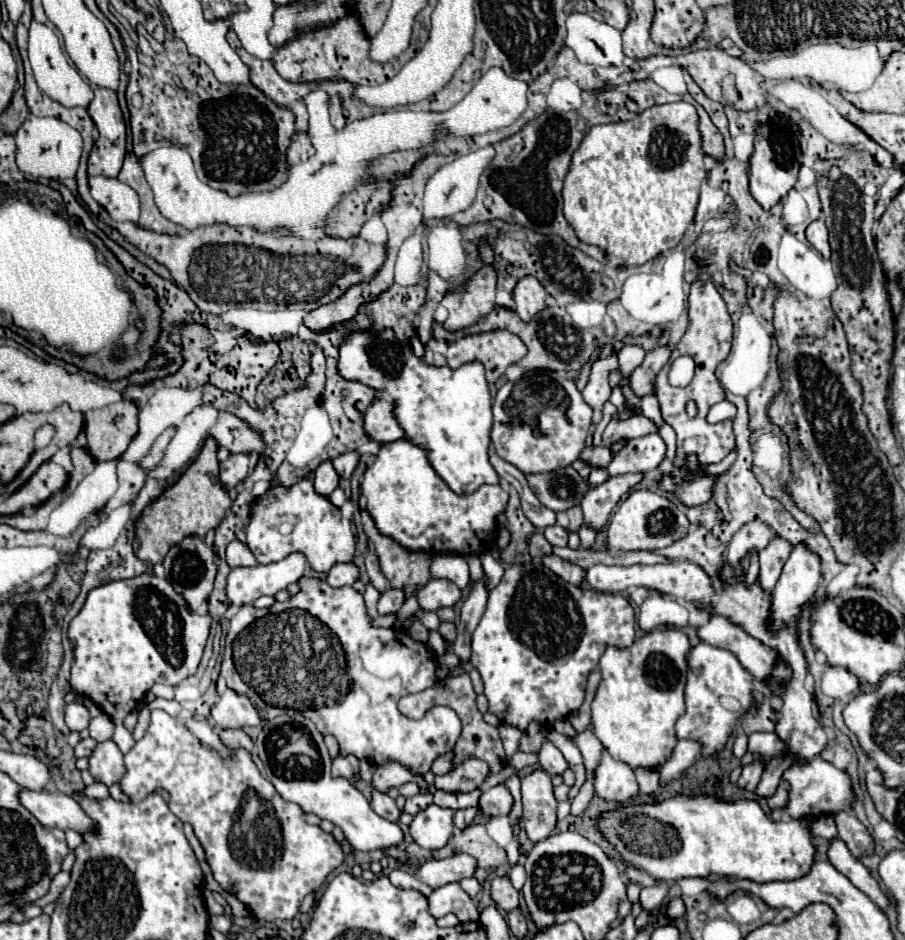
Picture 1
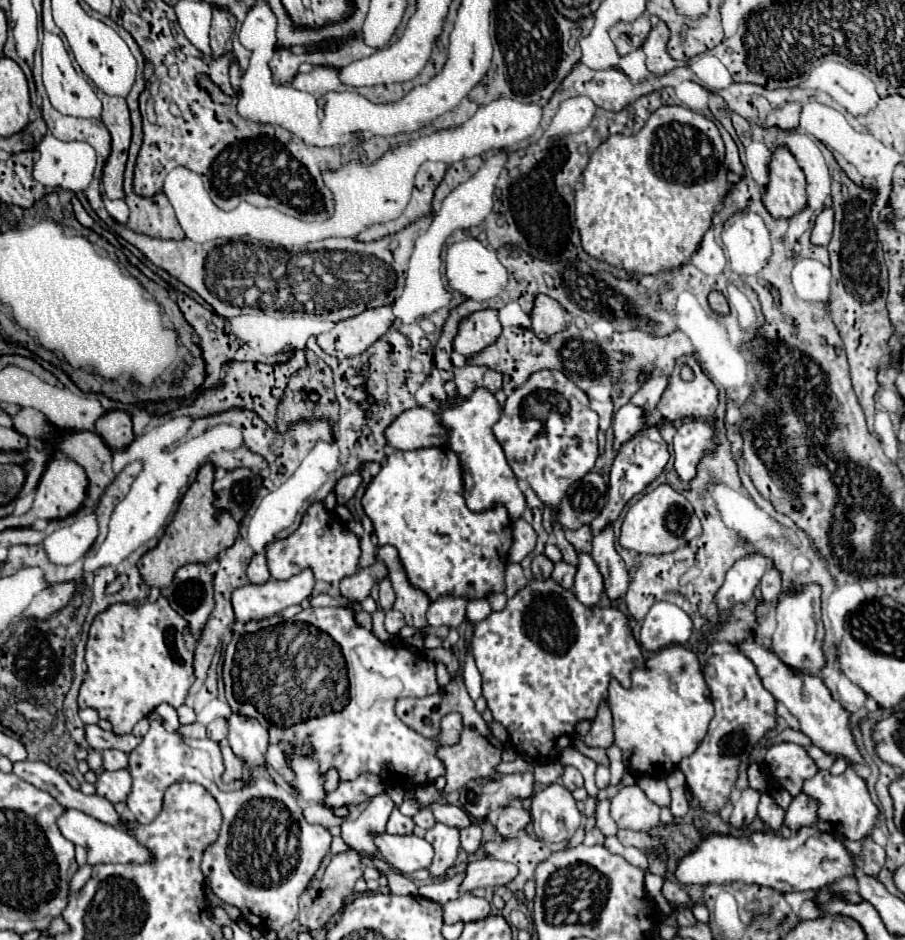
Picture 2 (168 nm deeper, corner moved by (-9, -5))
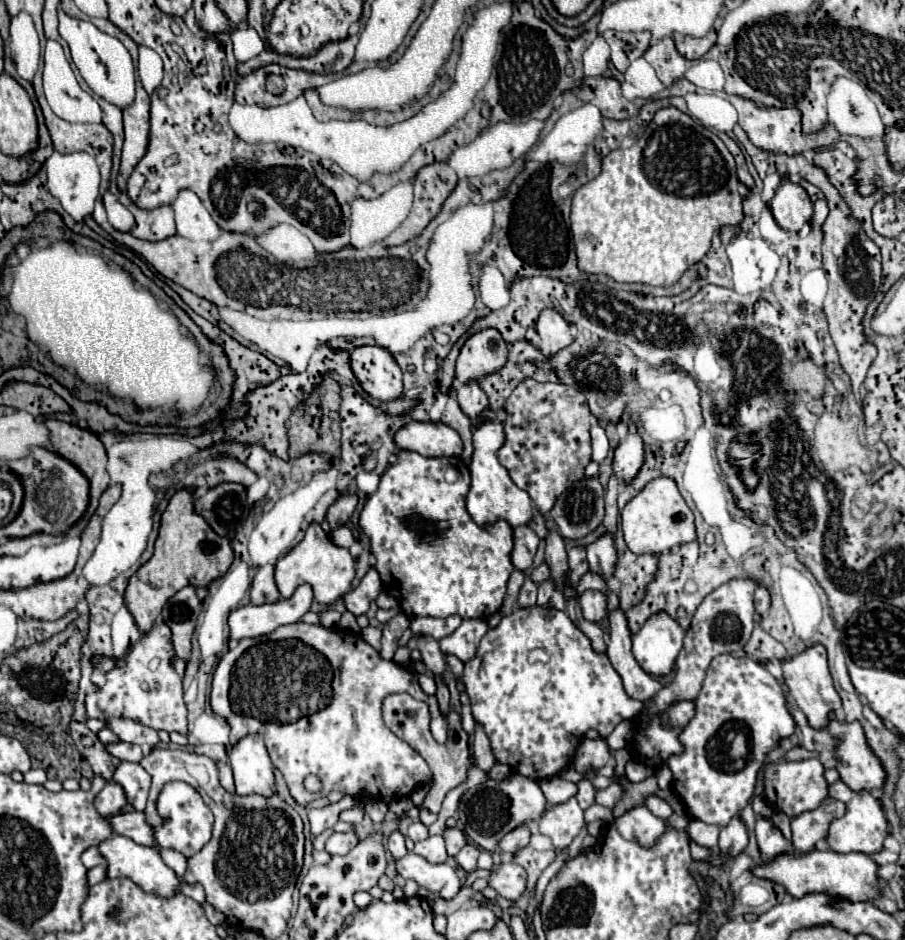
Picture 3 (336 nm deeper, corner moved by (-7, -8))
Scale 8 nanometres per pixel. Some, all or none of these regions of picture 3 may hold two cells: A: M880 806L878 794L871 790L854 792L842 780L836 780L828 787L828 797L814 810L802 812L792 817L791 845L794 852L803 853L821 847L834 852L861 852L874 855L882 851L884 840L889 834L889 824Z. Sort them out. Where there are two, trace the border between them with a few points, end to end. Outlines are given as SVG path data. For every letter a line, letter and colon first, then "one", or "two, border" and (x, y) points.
A: two, border (828, 797), (838, 799), (845, 805), (844, 812), (829, 824), (825, 835), (828, 847)

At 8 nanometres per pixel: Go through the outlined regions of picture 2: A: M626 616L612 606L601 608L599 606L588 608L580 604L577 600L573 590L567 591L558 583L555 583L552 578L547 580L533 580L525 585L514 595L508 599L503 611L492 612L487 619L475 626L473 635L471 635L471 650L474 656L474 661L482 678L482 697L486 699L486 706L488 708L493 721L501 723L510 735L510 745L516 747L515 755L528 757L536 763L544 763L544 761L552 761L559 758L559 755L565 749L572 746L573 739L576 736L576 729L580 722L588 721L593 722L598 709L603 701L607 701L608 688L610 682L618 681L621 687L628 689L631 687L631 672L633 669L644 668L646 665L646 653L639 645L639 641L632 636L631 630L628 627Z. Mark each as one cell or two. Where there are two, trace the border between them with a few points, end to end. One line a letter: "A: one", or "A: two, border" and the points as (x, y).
A: one

